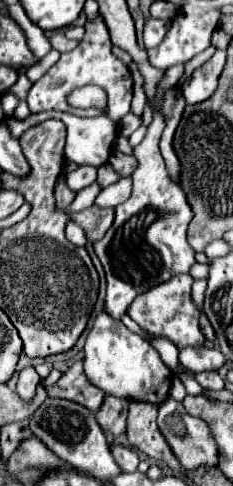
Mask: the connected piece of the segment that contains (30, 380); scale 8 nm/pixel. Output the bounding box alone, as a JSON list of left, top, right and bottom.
[18,367,40,401]

